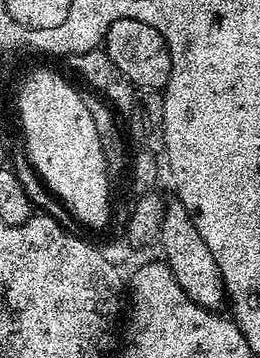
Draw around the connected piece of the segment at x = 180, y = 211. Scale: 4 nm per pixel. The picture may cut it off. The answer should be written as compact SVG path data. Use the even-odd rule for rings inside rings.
M169 200L165 203L163 212L163 228L159 239L159 247L165 255L163 261L171 268L179 288L208 310L220 311L221 305L224 307L227 302L223 276L219 272L219 264L215 264L215 256L211 256L211 248L203 244L203 236L199 236L199 228L195 228L193 217L187 212L187 208L182 202Z

